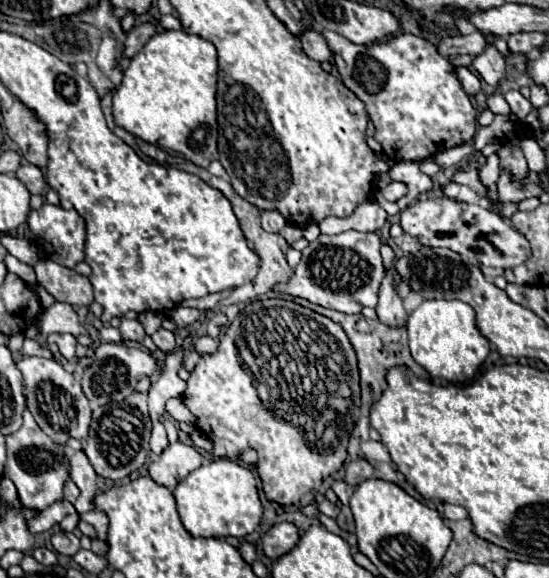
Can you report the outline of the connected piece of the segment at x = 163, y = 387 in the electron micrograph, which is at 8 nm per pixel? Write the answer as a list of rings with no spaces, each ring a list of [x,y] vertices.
[[[187,334],[183,344],[167,354],[161,374],[149,388],[149,416],[159,420],[165,412],[165,402],[169,398],[181,398],[185,392],[185,382],[177,376],[177,370],[183,366],[183,356],[193,344],[193,334]]]

